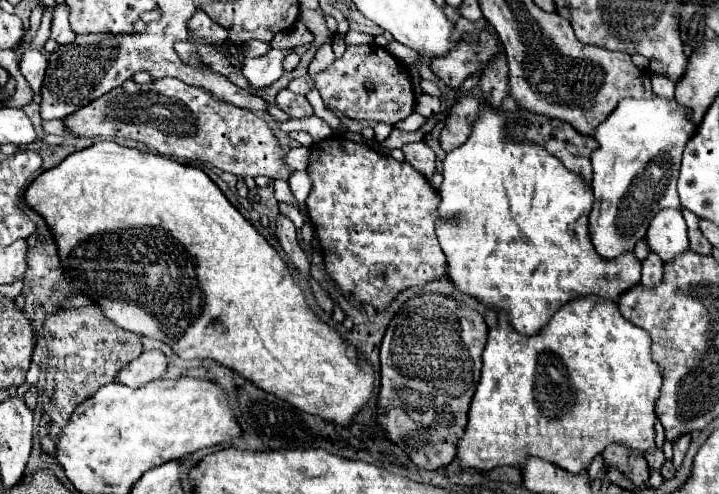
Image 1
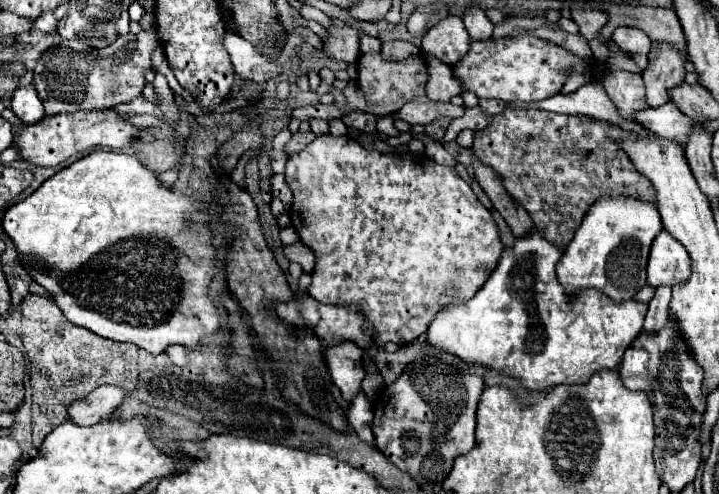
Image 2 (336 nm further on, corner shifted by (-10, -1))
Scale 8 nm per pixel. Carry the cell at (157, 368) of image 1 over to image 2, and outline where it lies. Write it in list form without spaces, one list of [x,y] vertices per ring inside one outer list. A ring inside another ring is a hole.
[[[100,385],[90,395],[70,405],[70,419],[74,419],[78,425],[94,425],[96,421],[108,419],[126,395],[128,391],[118,385]]]

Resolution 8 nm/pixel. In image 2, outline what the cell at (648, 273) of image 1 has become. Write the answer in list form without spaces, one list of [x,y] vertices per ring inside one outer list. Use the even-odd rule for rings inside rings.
[[[660,285],[660,287],[656,287],[654,299],[648,303],[650,309],[648,309],[648,313],[646,313],[644,329],[650,329],[650,331],[662,329],[662,321],[666,321],[668,309],[670,309],[670,293],[672,293],[672,287],[670,287],[670,285]]]

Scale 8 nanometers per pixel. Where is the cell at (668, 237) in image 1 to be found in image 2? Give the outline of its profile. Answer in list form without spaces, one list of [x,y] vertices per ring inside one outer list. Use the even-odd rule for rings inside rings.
[[[662,231],[652,245],[650,251],[650,259],[648,259],[648,283],[652,287],[656,285],[676,285],[678,281],[686,281],[686,275],[690,275],[690,255],[688,251],[674,241],[674,237],[670,237],[666,231]]]

